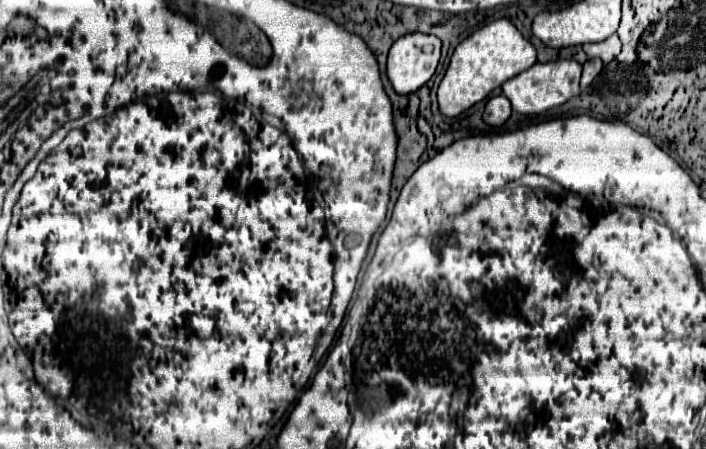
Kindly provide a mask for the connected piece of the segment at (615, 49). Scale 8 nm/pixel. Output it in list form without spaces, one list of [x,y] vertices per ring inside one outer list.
[[[612,35],[600,43],[584,43],[582,49],[588,57],[600,57],[604,61],[604,65],[608,65],[620,53],[620,39],[618,39],[618,35]]]

